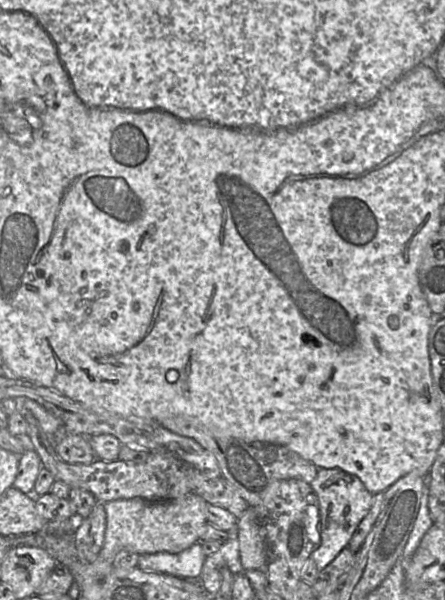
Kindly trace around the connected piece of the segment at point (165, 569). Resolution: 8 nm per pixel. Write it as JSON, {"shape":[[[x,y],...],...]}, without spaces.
{"shape":[[[200,542],[178,554],[167,552],[139,556],[137,567],[146,568],[148,573],[168,574],[189,581],[199,581],[206,555]]]}

